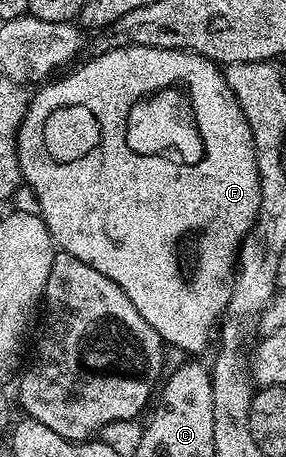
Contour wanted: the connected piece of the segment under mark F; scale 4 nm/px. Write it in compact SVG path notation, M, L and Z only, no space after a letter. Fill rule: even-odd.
M141 45L111 49L106 55L88 59L85 65L78 66L73 73L57 81L52 79L41 84L41 89L31 94L28 110L20 124L16 136L16 154L23 184L32 188L40 204L38 212L57 250L74 255L74 259L82 259L82 263L94 267L94 271L102 271L106 279L122 287L126 299L130 299L130 303L138 307L138 315L142 315L142 319L146 319L146 323L158 331L165 346L172 348L173 345L188 353L184 355L200 355L208 345L208 336L211 333L213 336L222 311L230 303L240 247L259 213L256 140L252 138L248 121L228 85L192 87L192 129L200 141L200 155L196 161L204 163L194 169L184 169L162 163L160 159L132 155L126 149L126 137L136 107L154 99L156 95L164 95L164 83L170 83L176 77L188 79L192 83L192 71L184 71L184 53L182 63L178 63L178 69L174 69L174 63L154 63L162 57L160 49L158 55L154 55L154 51L154 47ZM152 191L178 193L174 195L178 197L178 219L170 223L154 223L140 215L146 209L144 201ZM187 233L204 233L200 237L200 254L196 257L196 274L192 277L192 286L180 281L180 261L176 258L180 237Z

